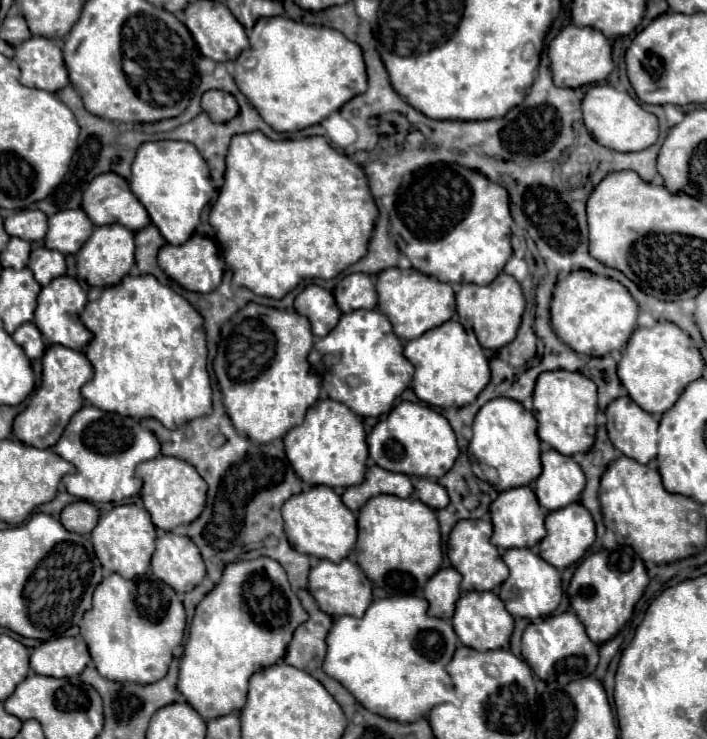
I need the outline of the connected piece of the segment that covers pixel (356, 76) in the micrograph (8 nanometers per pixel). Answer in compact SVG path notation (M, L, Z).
M288 17L260 19L254 25L250 35L250 49L236 59L234 79L240 91L258 109L260 117L274 131L300 131L312 127L324 121L330 113L338 111L344 103L348 103L356 95L356 83L362 83L362 93L366 91L366 69L362 61L362 51L354 41L346 39L336 29L304 25Z

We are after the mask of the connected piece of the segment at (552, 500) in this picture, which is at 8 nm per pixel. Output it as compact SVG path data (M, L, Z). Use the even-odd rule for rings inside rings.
M554 449L542 453L542 473L536 479L534 493L546 511L562 509L580 499L584 473L580 465Z

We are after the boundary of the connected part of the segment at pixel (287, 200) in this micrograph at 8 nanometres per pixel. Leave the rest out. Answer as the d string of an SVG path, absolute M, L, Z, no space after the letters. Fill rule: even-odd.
M252 131L252 133L244 133L244 135L238 135L238 137L232 137L230 151L228 151L228 157L226 157L224 185L220 189L220 195L218 195L216 203L210 207L210 215L208 215L208 221L210 221L210 225L214 229L214 235L216 235L216 243L224 251L224 259L226 259L228 267L232 269L232 275L234 275L232 277L232 285L234 287L248 287L256 295L272 297L272 299L282 299L288 291L292 291L304 279L334 279L346 267L350 267L358 259L362 259L366 255L368 239L372 235L376 219L378 219L378 207L376 207L374 197L370 193L368 179L366 179L366 175L364 175L364 171L362 171L362 167L358 163L354 163L350 157L346 157L346 155L338 153L334 147L330 147L324 137L272 141L262 131Z

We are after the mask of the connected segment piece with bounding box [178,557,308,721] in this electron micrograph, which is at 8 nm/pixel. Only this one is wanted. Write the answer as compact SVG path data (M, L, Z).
M260 557L228 565L220 583L196 607L196 615L190 625L190 637L184 645L184 655L180 659L180 693L206 721L228 715L232 711L240 711L246 705L250 675L262 667L278 663L284 657L288 643L292 641L294 629L306 619L308 615L302 609L298 597L292 593L286 571L280 563L268 557Z

